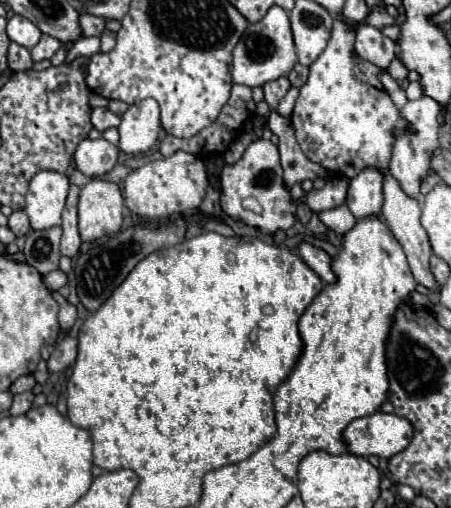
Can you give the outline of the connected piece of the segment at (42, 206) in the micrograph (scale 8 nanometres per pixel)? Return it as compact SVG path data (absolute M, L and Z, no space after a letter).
M39 171L31 179L25 197L25 211L33 229L41 231L61 225L61 211L65 207L67 189L67 175L57 171Z

